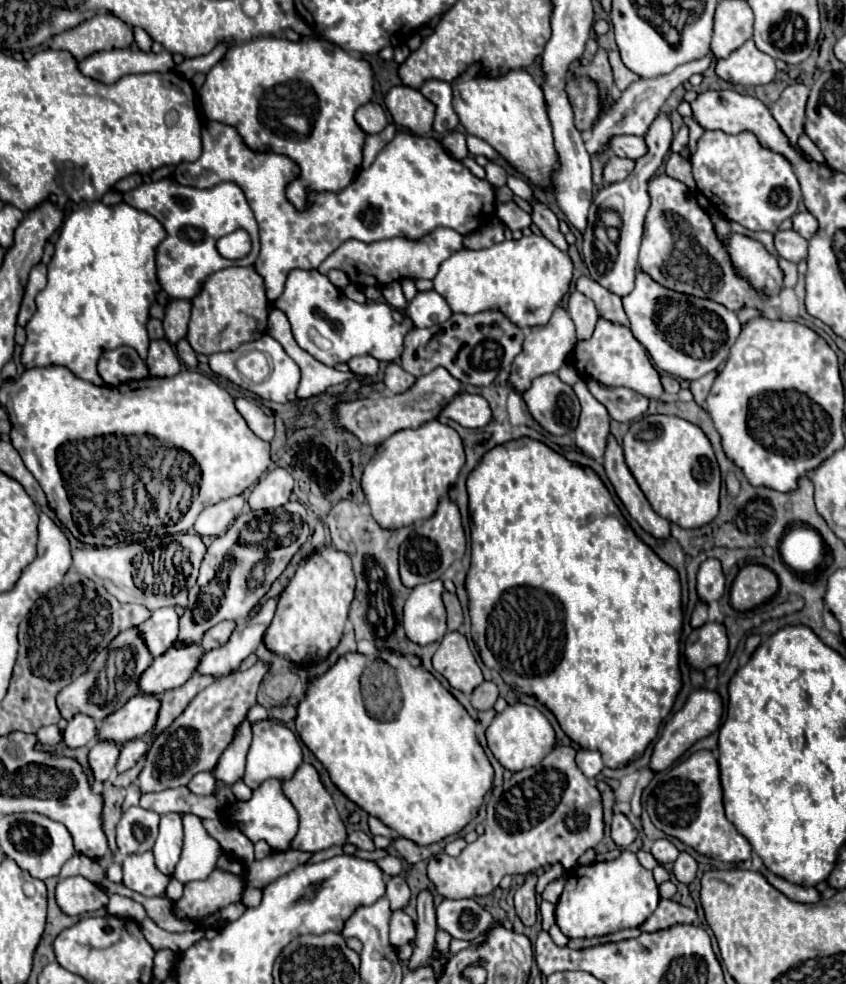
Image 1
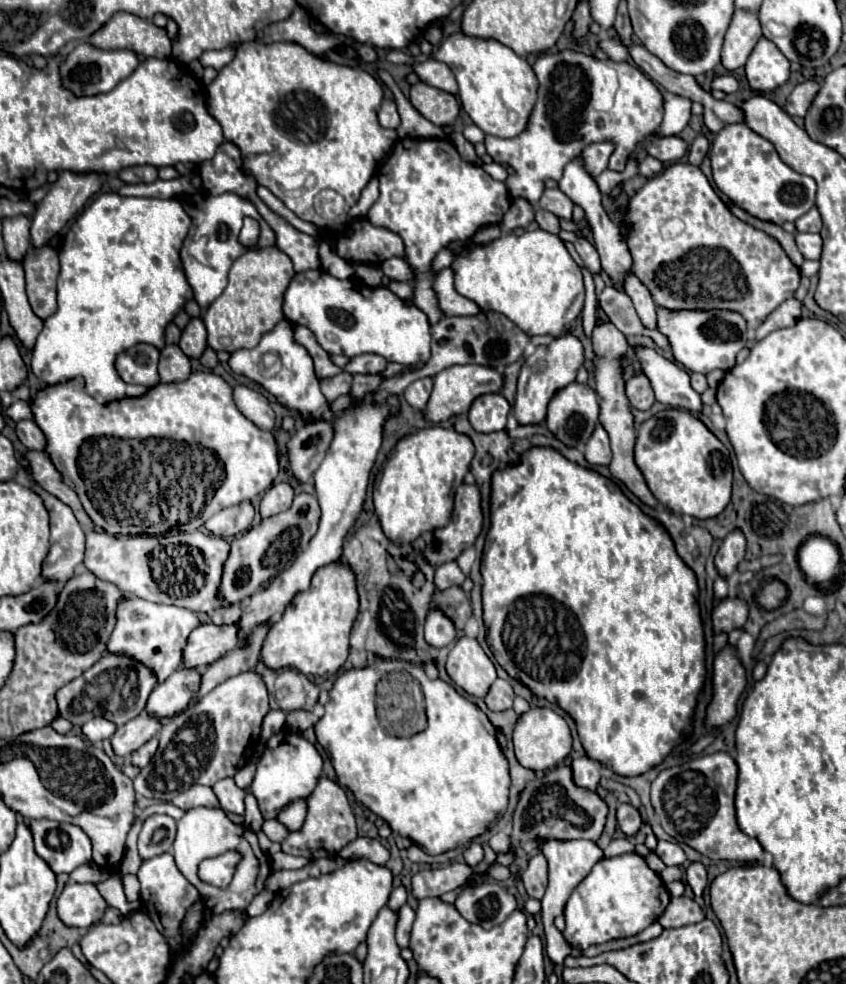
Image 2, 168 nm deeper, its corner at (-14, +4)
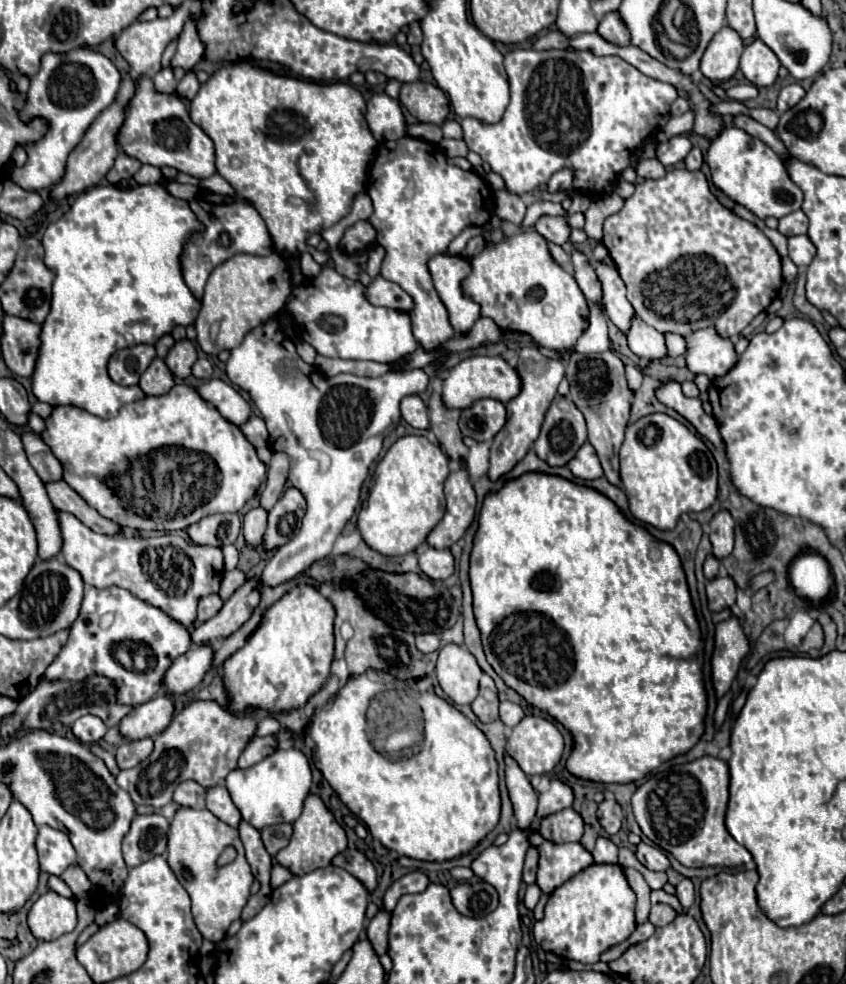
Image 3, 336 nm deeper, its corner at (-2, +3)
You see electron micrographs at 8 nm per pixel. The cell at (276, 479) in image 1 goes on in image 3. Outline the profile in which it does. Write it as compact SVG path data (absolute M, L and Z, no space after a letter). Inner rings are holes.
M254 507L244 515L244 537L250 547L260 547L262 535L268 525L268 511L264 507Z

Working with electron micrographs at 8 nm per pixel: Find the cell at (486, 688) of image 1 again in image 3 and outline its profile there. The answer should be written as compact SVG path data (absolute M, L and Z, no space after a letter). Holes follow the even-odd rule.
M482 675L480 679L480 693L472 703L472 711L482 723L498 719L498 689L488 675Z

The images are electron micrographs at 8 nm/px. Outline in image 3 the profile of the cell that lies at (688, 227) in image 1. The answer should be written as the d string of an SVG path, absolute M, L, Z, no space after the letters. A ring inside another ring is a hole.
M670 169L662 179L646 179L644 183L636 185L634 195L624 201L624 207L618 213L610 215L604 221L604 239L602 239L602 243L608 249L612 261L618 267L618 273L622 275L622 279L624 279L624 283L628 287L628 299L630 299L636 315L640 319L644 319L648 325L652 325L654 329L658 329L660 333L672 331L672 333L678 333L678 335L688 335L690 331L694 331L698 327L710 327L710 325L714 325L720 331L722 337L736 337L736 335L740 335L752 323L752 319L758 313L762 313L772 303L772 299L778 297L780 287L782 287L780 255L774 249L774 245L770 243L770 239L756 225L752 225L752 223L736 217L732 211L728 211L726 207L722 207L718 203L718 199L712 195L712 191L708 187L708 181L706 181L706 177L704 177L702 171Z

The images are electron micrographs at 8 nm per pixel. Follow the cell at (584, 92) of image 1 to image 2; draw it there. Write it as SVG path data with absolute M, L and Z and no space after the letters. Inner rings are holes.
M562 50L554 54L540 54L532 64L532 70L538 78L538 100L532 110L532 126L526 126L514 138L498 138L488 134L484 140L486 150L494 158L494 162L502 162L514 170L514 176L508 176L504 180L508 186L508 192L514 198L526 198L536 204L544 192L544 182L560 180L566 162L578 158L582 150L594 142L606 142L606 140L614 142L616 148L614 148L614 154L610 156L608 168L622 172L634 148L642 140L650 138L662 122L662 114L664 114L662 94L658 86L650 78L646 78L646 74L634 64L598 60L576 50Z

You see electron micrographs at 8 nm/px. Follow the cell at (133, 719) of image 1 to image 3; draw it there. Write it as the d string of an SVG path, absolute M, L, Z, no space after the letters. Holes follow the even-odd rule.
M190 647L186 655L180 655L162 677L162 689L170 695L184 695L192 691L210 669L212 649L210 647Z

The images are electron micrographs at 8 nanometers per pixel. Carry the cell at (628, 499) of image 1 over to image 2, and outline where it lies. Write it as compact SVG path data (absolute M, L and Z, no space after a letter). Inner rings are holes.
M600 324L592 332L592 346L594 346L594 382L596 382L596 394L600 398L600 424L610 436L612 444L612 462L610 462L610 474L618 478L620 482L626 484L626 488L638 496L644 504L656 506L656 498L648 490L642 472L638 470L634 462L634 440L636 440L636 430L634 430L634 416L630 412L630 402L624 392L624 356L628 352L628 342L626 336L614 326L614 324Z

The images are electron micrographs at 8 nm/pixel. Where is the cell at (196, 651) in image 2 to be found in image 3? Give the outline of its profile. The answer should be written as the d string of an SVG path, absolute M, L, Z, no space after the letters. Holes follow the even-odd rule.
M252 577L250 581L246 581L246 583L224 603L222 611L220 611L214 619L208 619L206 623L194 627L194 629L190 631L192 645L214 645L218 639L226 639L226 637L230 637L234 631L238 631L238 629L250 619L254 607L256 607L258 601L260 601L260 593L256 591L256 585L258 585L258 583L260 583L258 577Z

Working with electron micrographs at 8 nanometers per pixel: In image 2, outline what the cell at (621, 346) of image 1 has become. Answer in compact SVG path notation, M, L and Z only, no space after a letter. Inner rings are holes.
M638 348L634 358L640 364L640 372L648 376L658 402L672 408L690 410L692 414L704 412L700 394L690 386L690 376L686 370L680 370L676 364L650 348Z

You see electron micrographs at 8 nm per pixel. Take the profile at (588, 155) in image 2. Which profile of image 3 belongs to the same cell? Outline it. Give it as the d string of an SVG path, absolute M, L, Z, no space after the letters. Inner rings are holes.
M560 169L558 173L554 173L548 181L548 193L562 193L562 191L568 191L572 185L574 185L574 179L576 179L576 173L572 169Z

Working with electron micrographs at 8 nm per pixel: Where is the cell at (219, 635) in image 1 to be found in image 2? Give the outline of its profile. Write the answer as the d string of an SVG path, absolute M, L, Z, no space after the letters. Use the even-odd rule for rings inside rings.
M224 604L224 606L214 610L212 622L218 624L218 626L220 624L234 624L234 622L240 620L240 616L242 616L242 610L240 610L238 604Z

